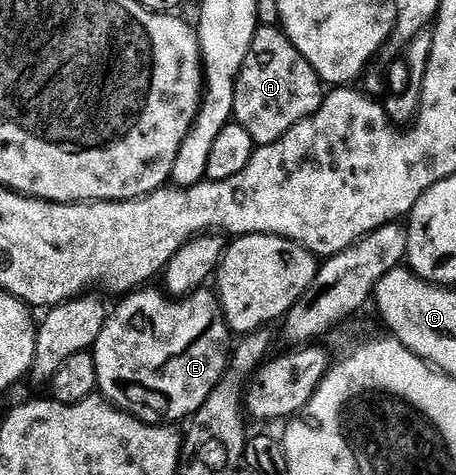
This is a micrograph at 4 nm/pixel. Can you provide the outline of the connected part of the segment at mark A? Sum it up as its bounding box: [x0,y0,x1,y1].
[233,25,324,146]

